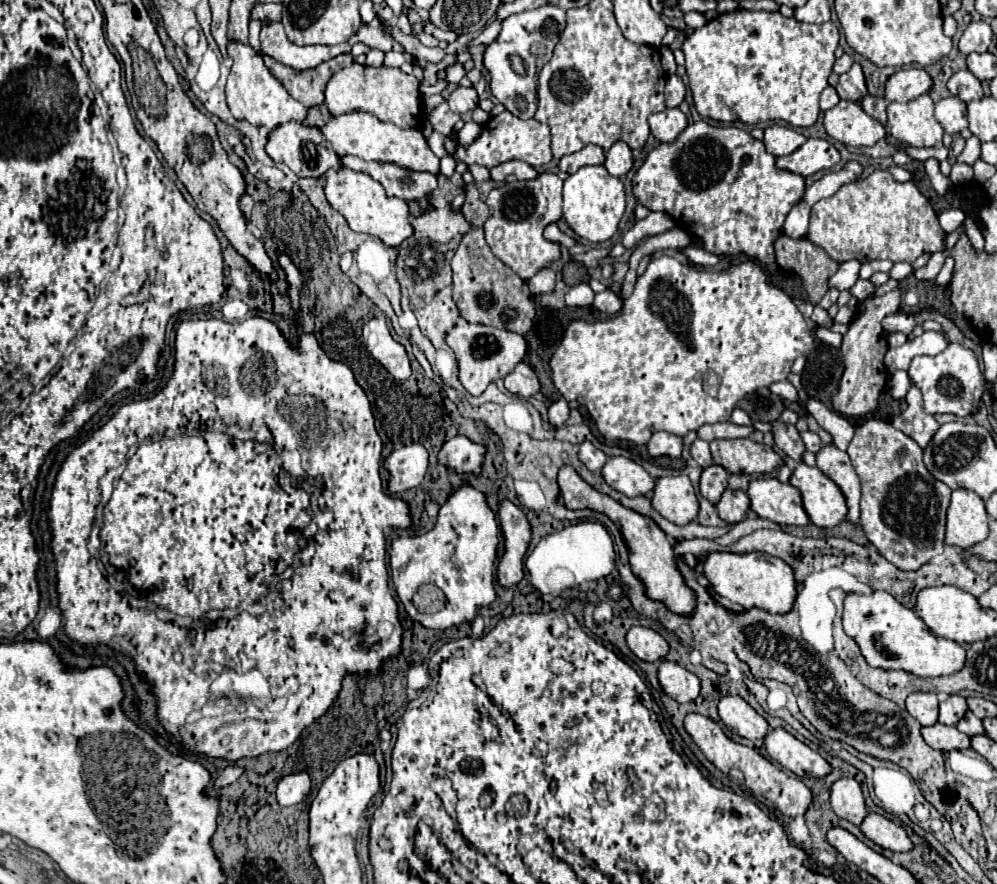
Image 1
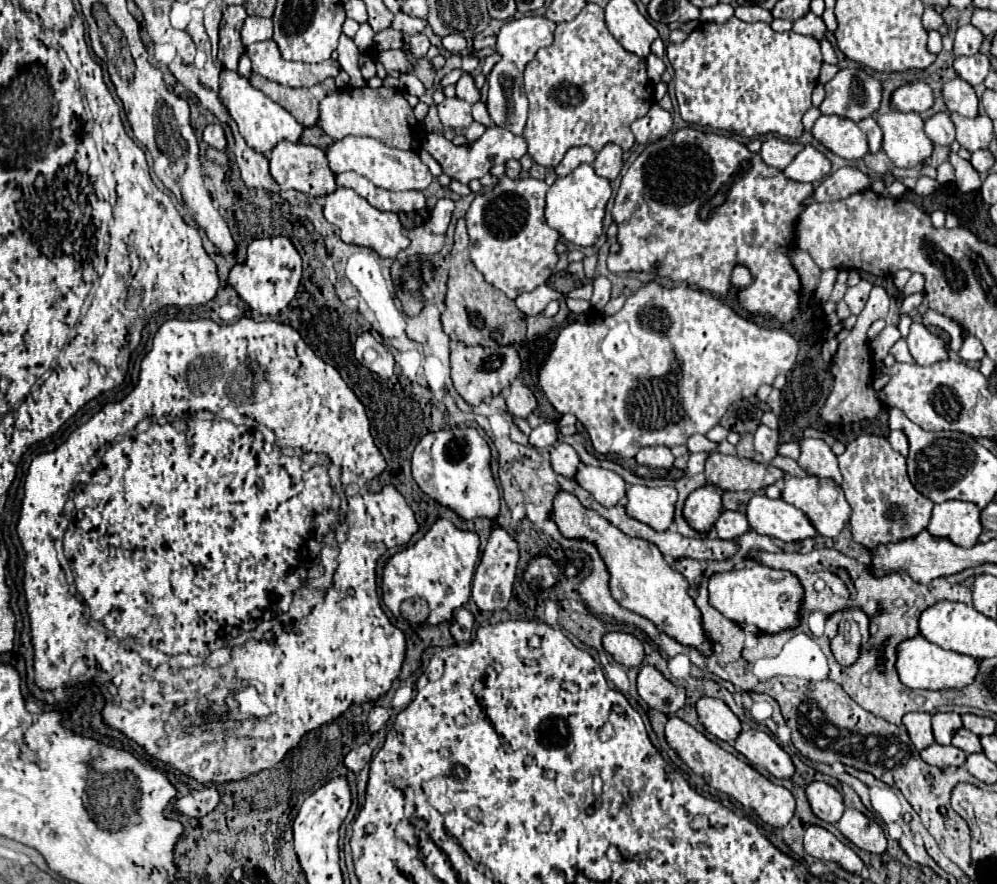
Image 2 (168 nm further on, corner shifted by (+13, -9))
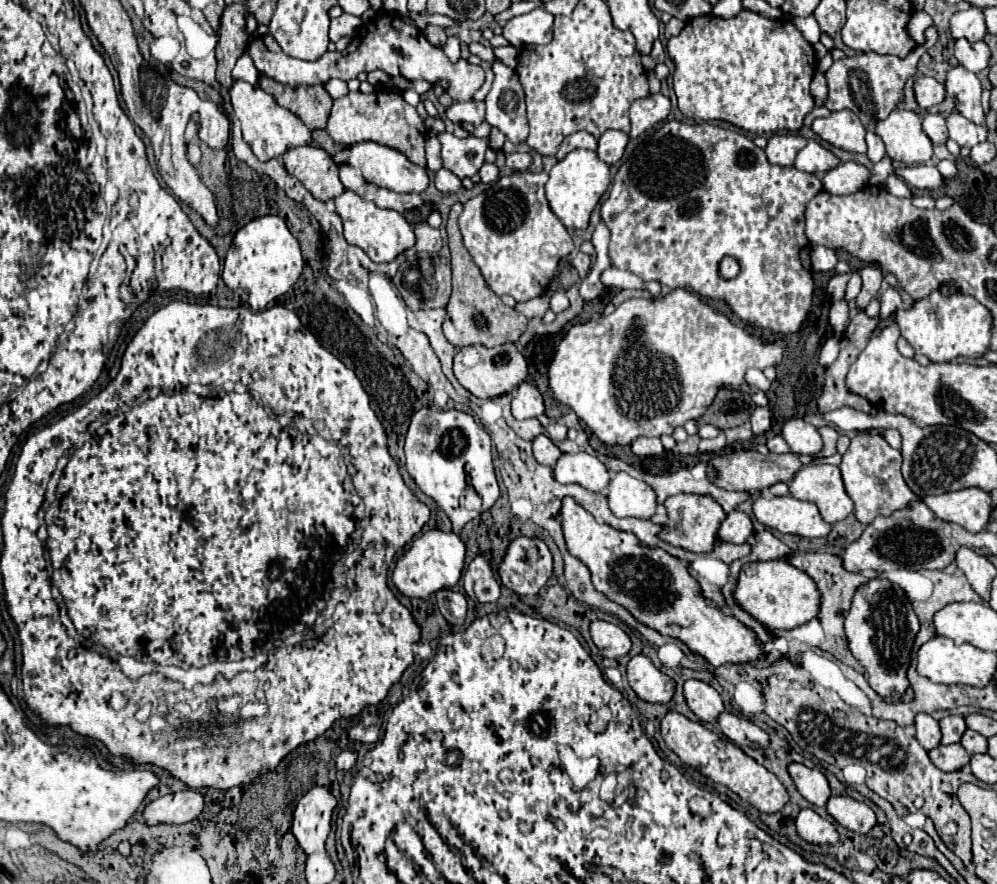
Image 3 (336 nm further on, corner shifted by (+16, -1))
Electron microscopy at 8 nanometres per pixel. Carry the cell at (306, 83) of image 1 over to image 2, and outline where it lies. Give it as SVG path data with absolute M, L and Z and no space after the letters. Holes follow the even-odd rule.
M251 75L251 85L259 91L263 91L265 95L269 95L275 103L279 103L283 109L291 111L293 117L303 125L303 127L313 127L319 121L319 101L331 93L335 93L335 81L333 79L325 79L323 83L317 83L313 87L301 87L301 89L293 89L293 87L281 87L273 81L267 81L265 77L259 75Z

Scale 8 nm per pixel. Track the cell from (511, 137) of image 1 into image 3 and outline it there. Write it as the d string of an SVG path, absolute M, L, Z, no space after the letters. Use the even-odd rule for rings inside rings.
M446 131L438 133L438 141L442 145L444 167L460 179L472 177L480 171L484 163L484 153L490 147L490 139L480 139L474 135L458 139L456 135Z

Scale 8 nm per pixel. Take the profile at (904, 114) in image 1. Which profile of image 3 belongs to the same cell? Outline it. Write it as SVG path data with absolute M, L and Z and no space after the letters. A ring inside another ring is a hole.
M894 109L886 119L876 123L876 135L884 141L886 155L892 161L898 161L904 165L914 165L914 163L926 163L932 157L932 141L922 131L922 119L914 111Z

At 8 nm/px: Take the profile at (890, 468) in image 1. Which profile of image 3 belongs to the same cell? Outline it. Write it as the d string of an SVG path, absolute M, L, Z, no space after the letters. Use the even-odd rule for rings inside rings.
M864 431L852 437L848 451L842 455L840 471L842 471L846 493L854 501L854 515L862 525L870 525L880 515L888 517L894 511L906 509L912 501L920 499L904 483L900 465L902 465L900 451L892 449L880 433Z

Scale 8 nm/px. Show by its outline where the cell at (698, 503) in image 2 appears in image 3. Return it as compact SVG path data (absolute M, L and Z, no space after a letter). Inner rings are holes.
M680 493L680 495L668 497L664 507L668 511L670 525L664 527L660 537L664 537L666 543L694 551L694 553L710 553L712 551L712 545L716 543L718 525L726 517L726 513L722 511L722 507L718 505L718 501L714 497L696 495L696 493Z

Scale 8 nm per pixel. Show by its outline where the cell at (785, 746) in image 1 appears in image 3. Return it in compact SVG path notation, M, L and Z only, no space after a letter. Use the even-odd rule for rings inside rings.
M722 713L718 717L718 725L722 733L736 743L738 747L750 747L750 749L766 749L770 747L770 737L766 731L762 731L758 725L754 725L750 719L740 717L736 713Z

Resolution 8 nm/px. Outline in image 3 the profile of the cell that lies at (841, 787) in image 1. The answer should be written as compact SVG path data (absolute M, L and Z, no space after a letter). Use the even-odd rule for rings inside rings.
M792 763L788 767L788 773L790 773L796 789L800 791L800 795L806 801L810 801L816 807L826 807L832 793L830 793L828 779L824 777L822 771L808 769L806 765L800 765L800 763Z

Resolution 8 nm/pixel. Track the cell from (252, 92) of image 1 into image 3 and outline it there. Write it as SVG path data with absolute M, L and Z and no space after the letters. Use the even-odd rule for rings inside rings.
M236 79L236 81L232 81L232 87L230 87L230 99L232 99L232 107L234 107L236 119L240 123L242 135L244 135L244 141L250 145L250 149L254 151L254 155L260 161L278 157L288 147L298 147L298 145L310 143L310 129L294 113L280 107L276 103L276 99L272 95L264 93L260 87L254 87L246 81Z

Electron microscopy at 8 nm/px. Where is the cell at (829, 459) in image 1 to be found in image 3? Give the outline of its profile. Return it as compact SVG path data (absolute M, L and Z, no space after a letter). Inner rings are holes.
M804 419L786 421L782 427L782 437L796 455L818 455L824 447L818 429Z

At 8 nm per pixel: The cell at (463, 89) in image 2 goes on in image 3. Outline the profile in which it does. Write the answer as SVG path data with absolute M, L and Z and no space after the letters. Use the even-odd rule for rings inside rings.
M380 13L372 21L368 21L368 25L364 25L360 29L360 37L352 39L352 43L344 51L324 53L318 61L302 61L302 59L288 57L280 49L280 45L276 43L276 39L272 35L254 37L252 43L248 45L246 53L252 57L256 69L262 75L272 77L272 79L276 79L284 85L290 85L290 87L326 83L332 77L350 81L350 79L358 77L358 73L362 73L362 71L370 73L374 69L382 69L388 75L402 75L408 81L426 79L426 81L434 83L440 79L448 79L450 97L454 101L470 101L472 95L484 83L484 69L480 65L470 65L464 59L460 59L456 65L452 65L448 61L448 57L444 55L444 51L440 47L434 47L432 43L428 43L428 39L424 37L424 33L420 29L404 23L402 17L390 15L390 13Z

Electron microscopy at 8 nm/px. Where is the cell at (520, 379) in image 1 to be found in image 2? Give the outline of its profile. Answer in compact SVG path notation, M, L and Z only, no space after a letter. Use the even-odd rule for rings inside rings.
M515 379L505 395L507 399L507 409L513 417L519 417L519 419L527 419L535 407L537 407L537 401L535 401L535 395L529 387L525 387L519 379Z

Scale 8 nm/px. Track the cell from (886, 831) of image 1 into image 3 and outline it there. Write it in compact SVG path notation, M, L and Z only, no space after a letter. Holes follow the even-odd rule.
M832 795L828 799L826 809L828 809L830 817L834 817L836 823L840 823L842 827L846 827L854 833L860 833L860 835L866 835L876 825L874 811L866 803L856 801L848 795L838 795L838 797Z

